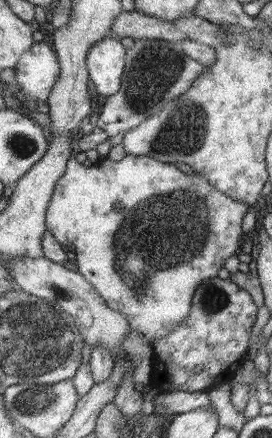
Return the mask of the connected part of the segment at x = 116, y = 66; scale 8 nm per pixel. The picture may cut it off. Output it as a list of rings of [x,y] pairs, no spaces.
[[[110,37],[94,45],[88,52],[87,70],[96,85],[99,101],[118,92],[126,71],[126,51],[120,41]]]

